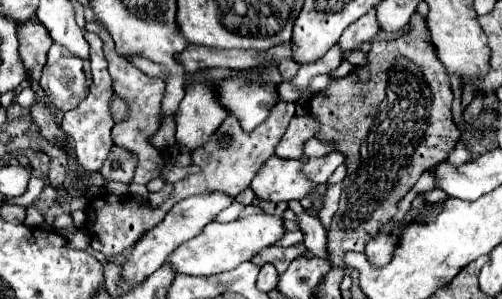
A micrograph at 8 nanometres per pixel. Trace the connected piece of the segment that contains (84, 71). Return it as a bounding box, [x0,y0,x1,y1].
[40,42,91,112]

